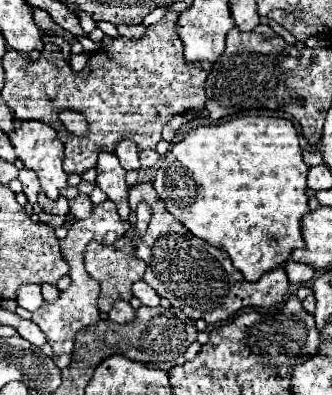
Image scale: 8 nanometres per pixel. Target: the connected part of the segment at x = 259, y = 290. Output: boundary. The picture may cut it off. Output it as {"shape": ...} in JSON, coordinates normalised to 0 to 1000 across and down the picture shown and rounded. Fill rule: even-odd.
{"shape":[[[452,458],[398,468],[386,504],[398,529],[422,514],[446,514],[458,524],[458,554],[440,595],[398,605],[404,646],[440,666],[434,711],[470,732],[482,752],[500,752],[518,777],[554,787],[584,813],[614,808],[620,818],[669,818],[735,777],[813,777],[855,757],[873,711],[849,671],[795,691],[783,711],[753,716],[705,681],[675,630],[633,625],[633,615],[578,595],[518,539],[500,534],[494,509],[470,499]]]}

